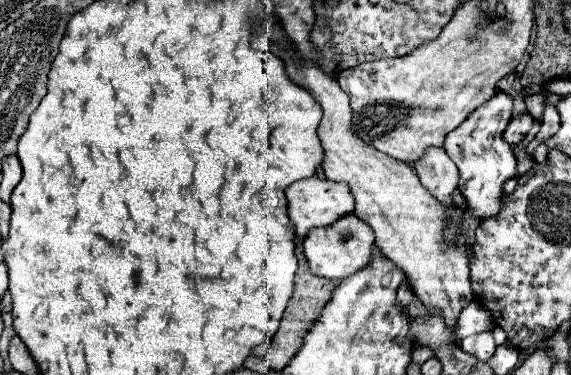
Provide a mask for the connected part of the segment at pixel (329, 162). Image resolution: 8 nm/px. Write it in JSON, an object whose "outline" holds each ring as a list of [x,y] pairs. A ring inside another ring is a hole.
{"outline":[[[262,32],[252,38],[252,46],[262,52],[274,52],[282,56],[288,64],[288,76],[306,88],[322,106],[324,116],[318,126],[318,138],[324,148],[322,168],[326,178],[350,186],[350,192],[356,198],[354,214],[374,230],[376,248],[406,274],[414,292],[424,300],[424,306],[430,312],[438,308],[446,324],[454,328],[456,318],[460,316],[462,308],[474,298],[474,292],[470,286],[466,242],[460,240],[458,244],[446,244],[442,236],[446,206],[436,202],[430,192],[424,190],[414,168],[400,160],[394,160],[388,154],[378,152],[352,132],[348,96],[332,76],[320,72],[320,68],[306,58],[302,58],[304,68],[296,68],[290,60],[290,54],[284,52],[274,38],[264,36]]]}

